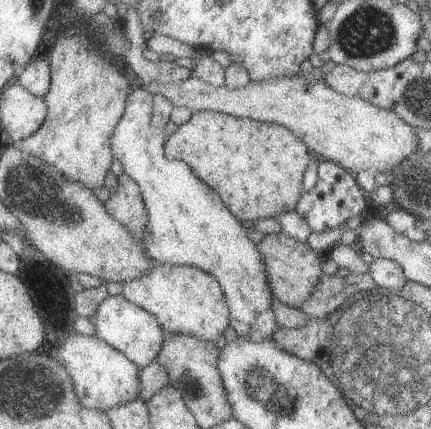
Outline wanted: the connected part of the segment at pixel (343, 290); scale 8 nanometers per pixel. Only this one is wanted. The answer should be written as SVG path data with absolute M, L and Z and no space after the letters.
M321 272L313 294L303 302L300 309L309 319L327 318L357 292L368 292L377 285L369 273L351 273L348 277L330 276Z

